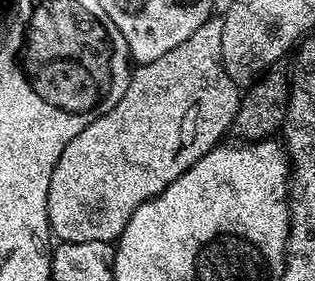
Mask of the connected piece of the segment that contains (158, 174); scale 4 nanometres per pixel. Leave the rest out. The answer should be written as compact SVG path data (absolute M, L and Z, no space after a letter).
M217 19L205 21L195 35L167 51L167 55L138 64L132 70L123 99L63 147L63 155L59 155L59 163L55 163L51 171L47 191L47 215L52 236L58 242L116 242L138 207L160 195L200 157L217 148L224 138L221 136L234 128L233 120L241 98L237 82L229 78L221 65L221 21Z

